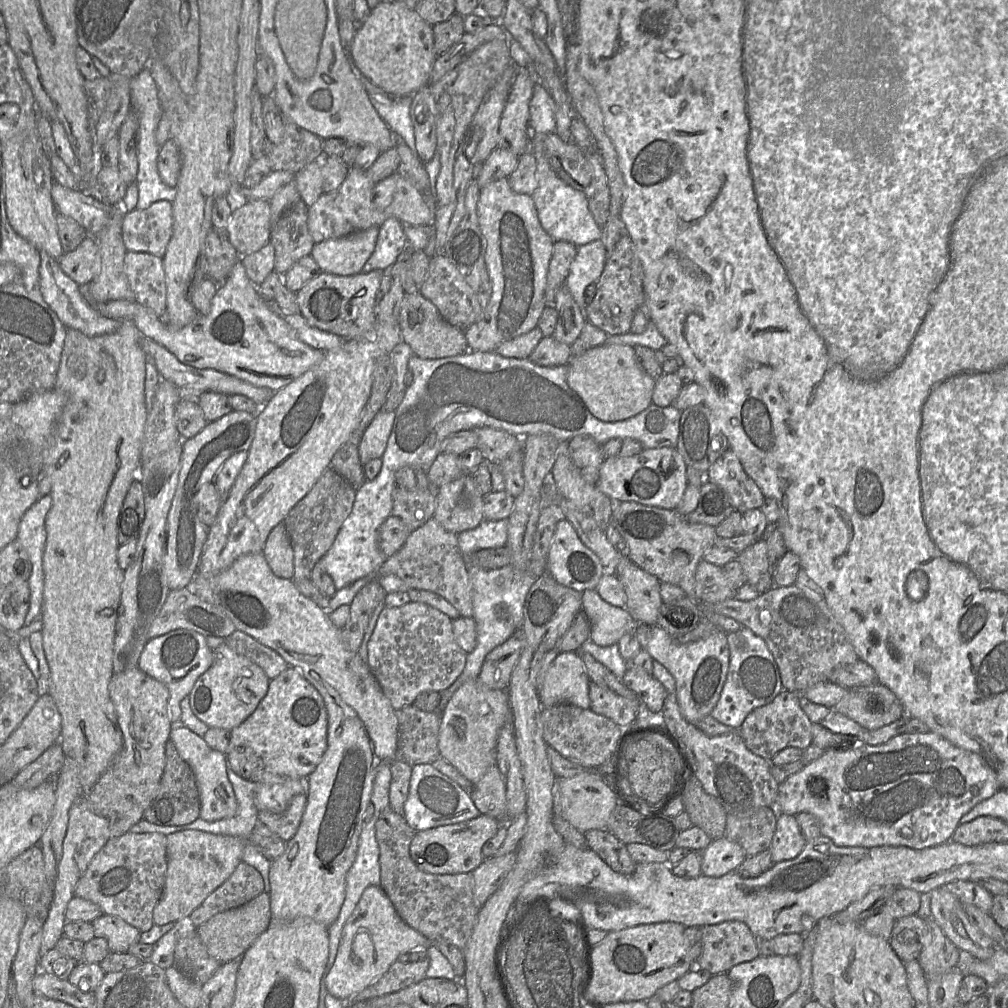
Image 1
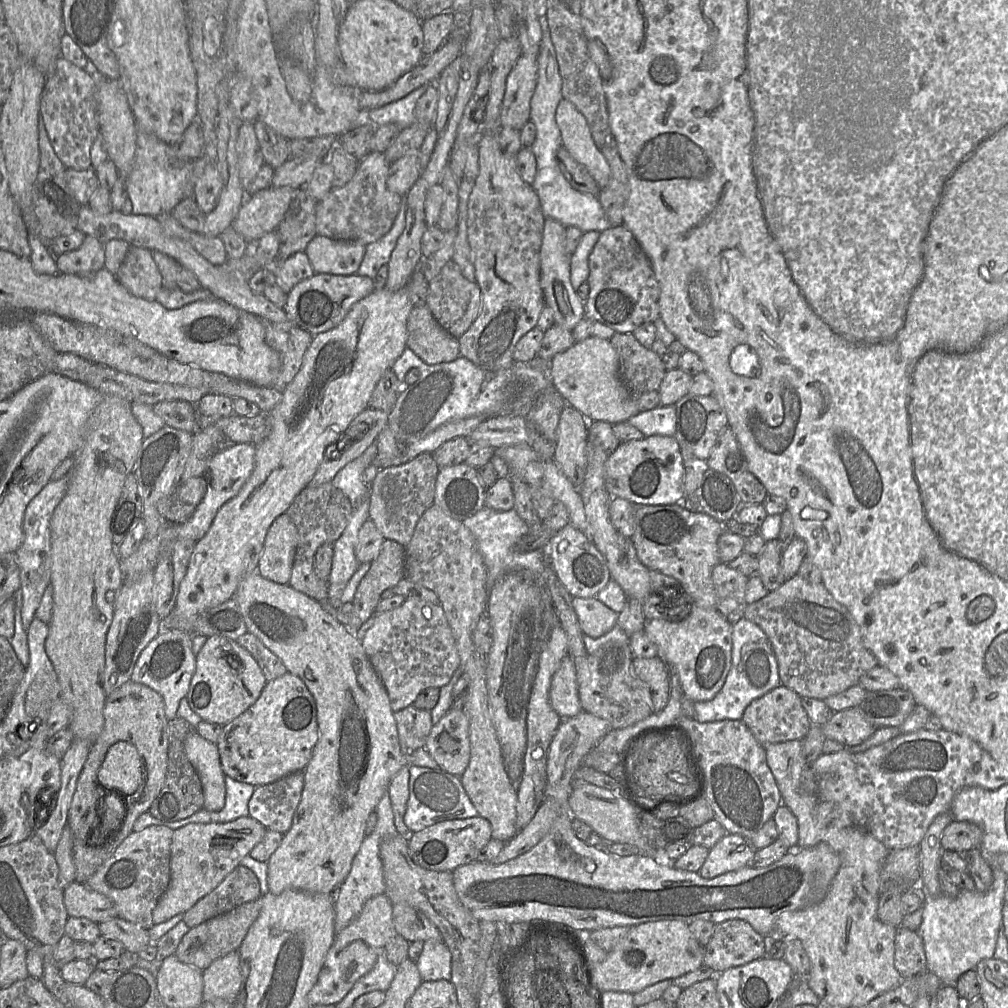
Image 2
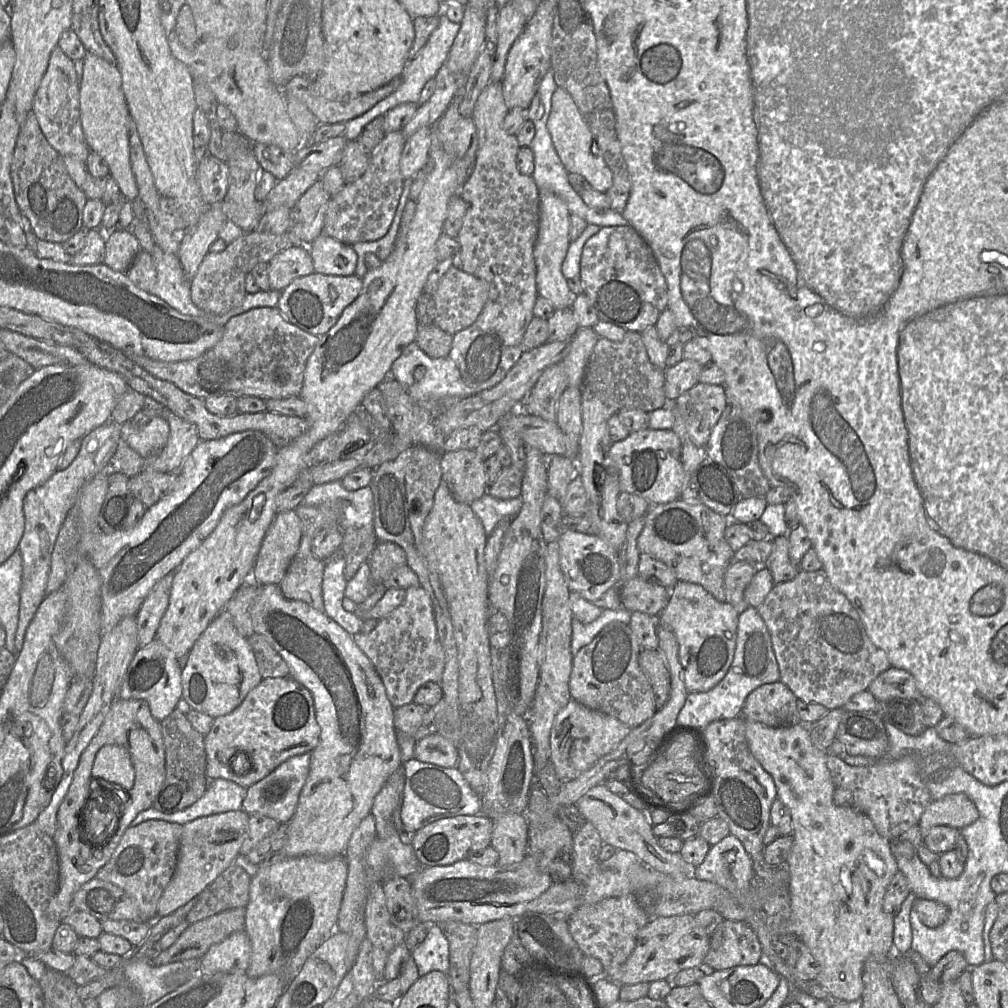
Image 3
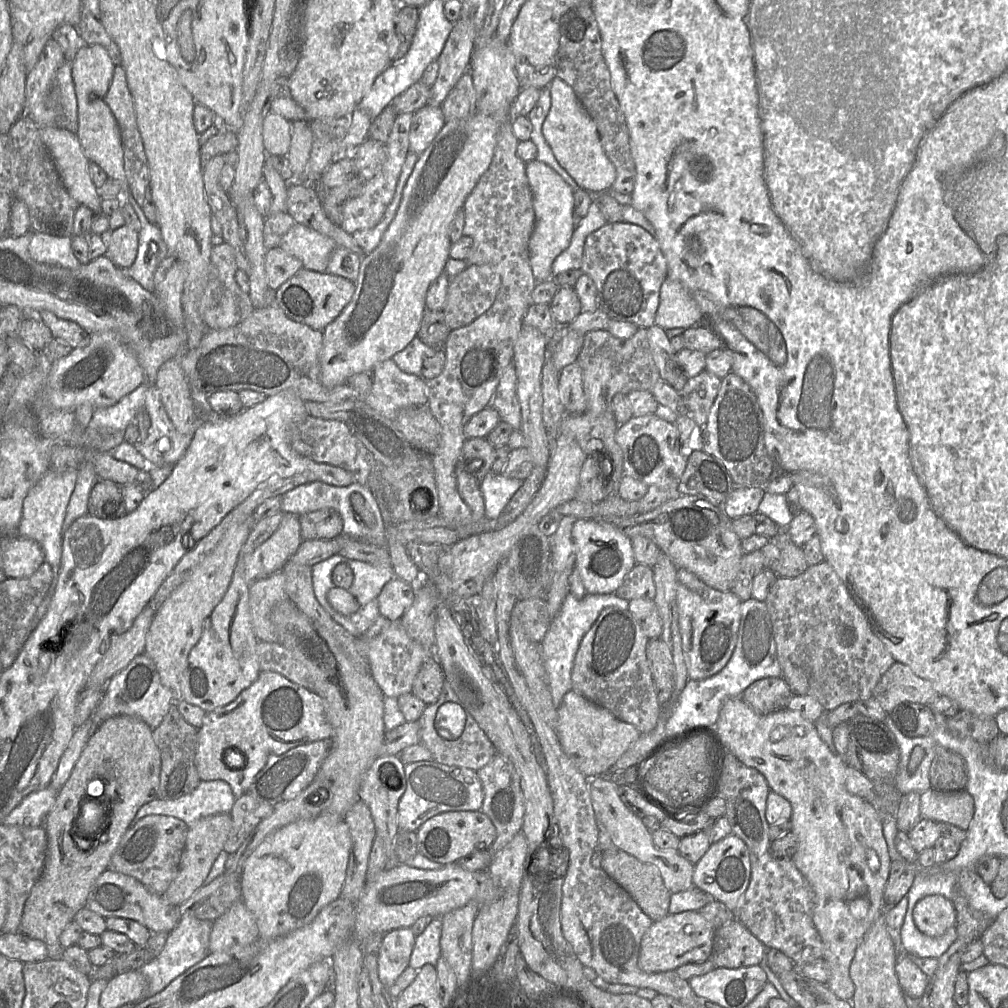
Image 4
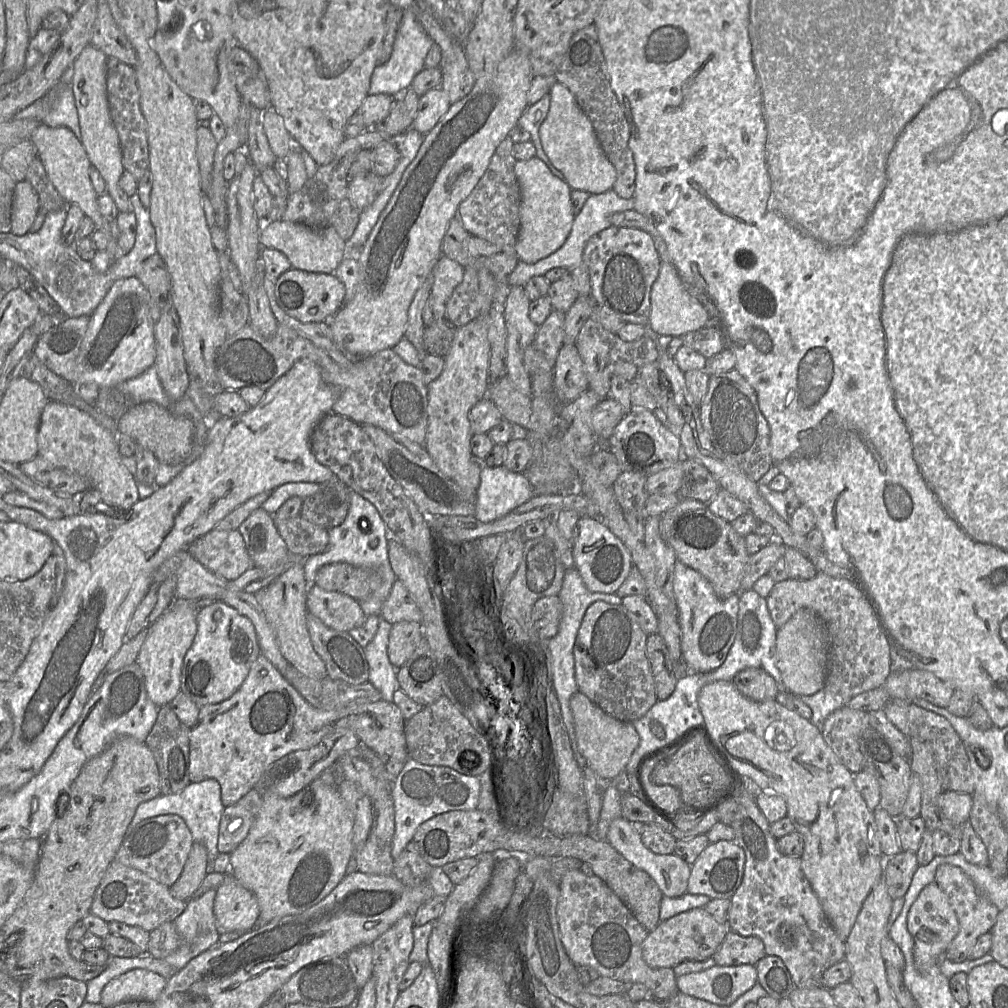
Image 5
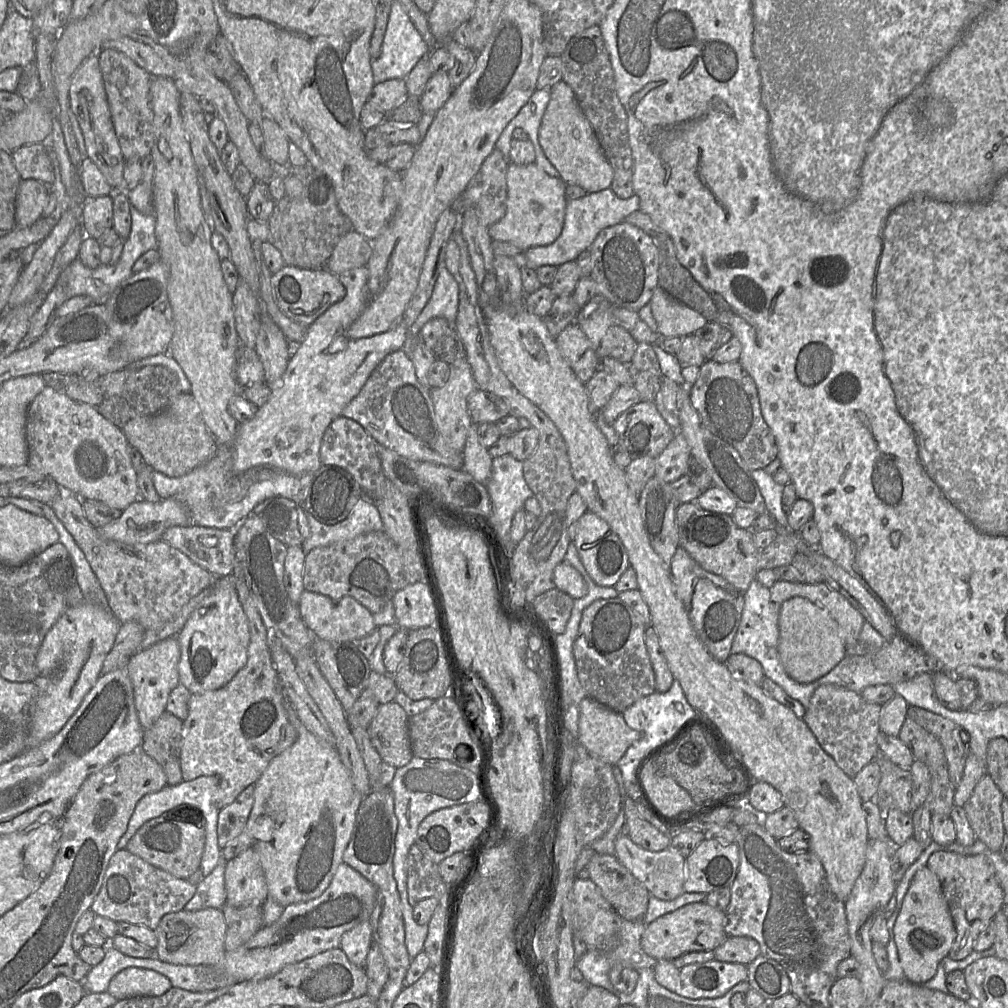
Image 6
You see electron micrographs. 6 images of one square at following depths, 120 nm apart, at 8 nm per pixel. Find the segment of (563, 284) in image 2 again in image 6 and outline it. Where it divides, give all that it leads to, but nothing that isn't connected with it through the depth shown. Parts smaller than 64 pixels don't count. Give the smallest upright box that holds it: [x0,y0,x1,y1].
[489,163,567,252]

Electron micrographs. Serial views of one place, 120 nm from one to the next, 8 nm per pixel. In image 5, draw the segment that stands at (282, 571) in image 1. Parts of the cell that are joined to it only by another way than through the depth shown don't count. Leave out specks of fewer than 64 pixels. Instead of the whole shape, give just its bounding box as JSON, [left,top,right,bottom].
[186,529,253,581]

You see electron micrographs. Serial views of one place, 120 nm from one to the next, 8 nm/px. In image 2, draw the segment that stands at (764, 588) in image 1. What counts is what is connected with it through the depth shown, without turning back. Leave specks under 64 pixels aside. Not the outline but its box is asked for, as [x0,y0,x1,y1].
[757,539,787,592]

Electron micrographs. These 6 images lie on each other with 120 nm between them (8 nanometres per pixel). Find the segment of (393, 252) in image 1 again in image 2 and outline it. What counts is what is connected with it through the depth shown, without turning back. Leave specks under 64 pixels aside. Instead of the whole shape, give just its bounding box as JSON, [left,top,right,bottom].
[356,196,406,279]

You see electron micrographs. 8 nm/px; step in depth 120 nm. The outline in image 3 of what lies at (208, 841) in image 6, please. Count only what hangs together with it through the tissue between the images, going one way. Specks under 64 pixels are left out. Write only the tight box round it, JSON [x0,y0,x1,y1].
[130,779,247,827]

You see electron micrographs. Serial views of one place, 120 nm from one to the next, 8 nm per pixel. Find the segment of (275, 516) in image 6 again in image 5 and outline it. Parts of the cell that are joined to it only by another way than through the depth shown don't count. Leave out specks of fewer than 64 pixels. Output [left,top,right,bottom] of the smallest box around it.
[274,515,328,557]

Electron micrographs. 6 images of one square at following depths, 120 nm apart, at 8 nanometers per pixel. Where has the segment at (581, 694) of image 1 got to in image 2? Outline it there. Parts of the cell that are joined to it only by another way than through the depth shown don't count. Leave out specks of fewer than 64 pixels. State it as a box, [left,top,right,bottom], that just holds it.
[549,655,583,718]

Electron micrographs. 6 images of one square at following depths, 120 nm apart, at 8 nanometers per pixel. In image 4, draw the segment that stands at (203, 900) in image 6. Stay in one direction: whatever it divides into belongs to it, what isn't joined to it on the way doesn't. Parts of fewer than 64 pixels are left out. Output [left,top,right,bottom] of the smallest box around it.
[138,912,213,997]

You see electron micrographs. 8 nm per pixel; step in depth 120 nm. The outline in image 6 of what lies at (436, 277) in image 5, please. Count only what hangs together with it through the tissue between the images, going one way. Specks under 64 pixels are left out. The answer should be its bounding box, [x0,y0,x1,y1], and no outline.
[402,267,459,359]

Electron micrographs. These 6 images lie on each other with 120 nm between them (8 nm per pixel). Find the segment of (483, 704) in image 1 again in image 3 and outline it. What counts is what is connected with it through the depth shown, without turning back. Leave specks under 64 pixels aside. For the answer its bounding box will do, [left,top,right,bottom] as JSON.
[413,733,459,768]

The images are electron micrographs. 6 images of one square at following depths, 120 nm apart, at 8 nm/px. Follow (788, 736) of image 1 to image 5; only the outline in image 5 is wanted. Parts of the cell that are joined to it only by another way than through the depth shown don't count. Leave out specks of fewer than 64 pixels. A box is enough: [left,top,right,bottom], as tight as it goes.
[733,667,779,702]

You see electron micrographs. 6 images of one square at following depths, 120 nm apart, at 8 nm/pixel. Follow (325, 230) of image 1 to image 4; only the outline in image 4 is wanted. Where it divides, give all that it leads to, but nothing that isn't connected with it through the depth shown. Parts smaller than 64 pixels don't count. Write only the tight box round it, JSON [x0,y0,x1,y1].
[340,113,414,235]

